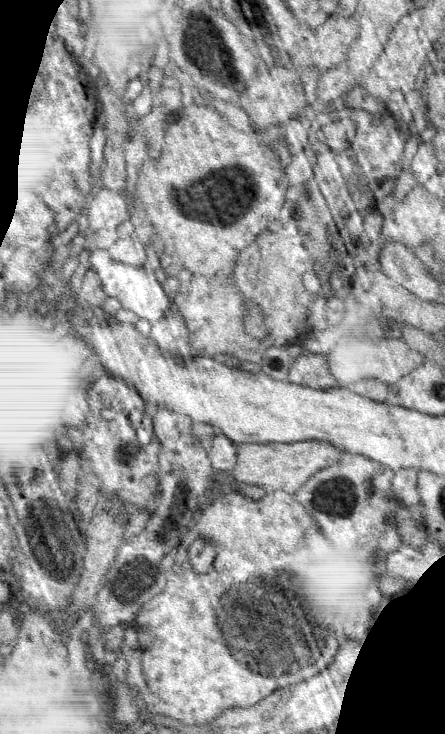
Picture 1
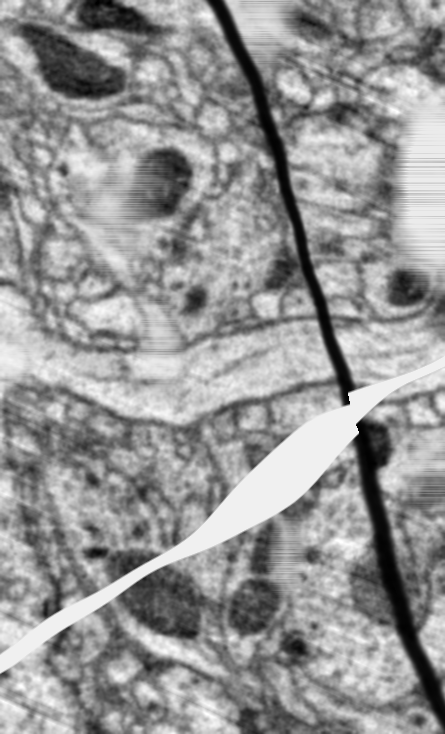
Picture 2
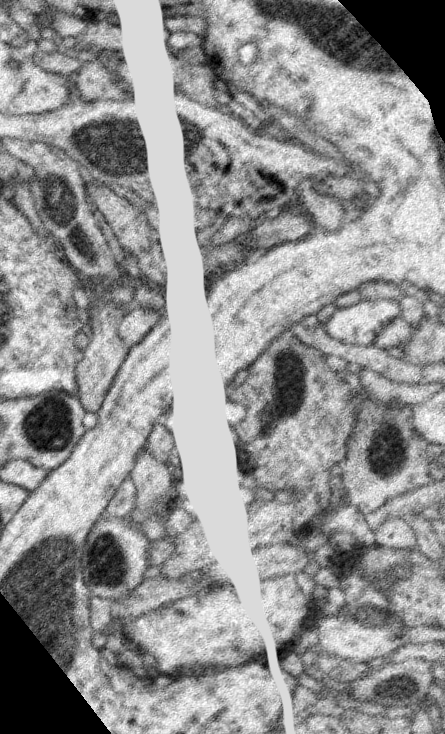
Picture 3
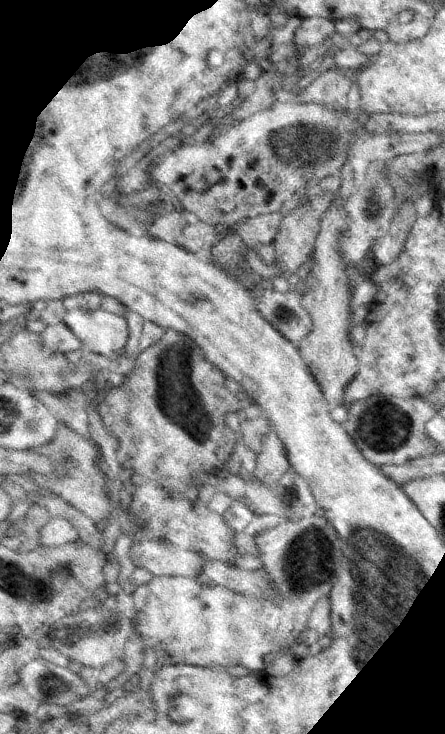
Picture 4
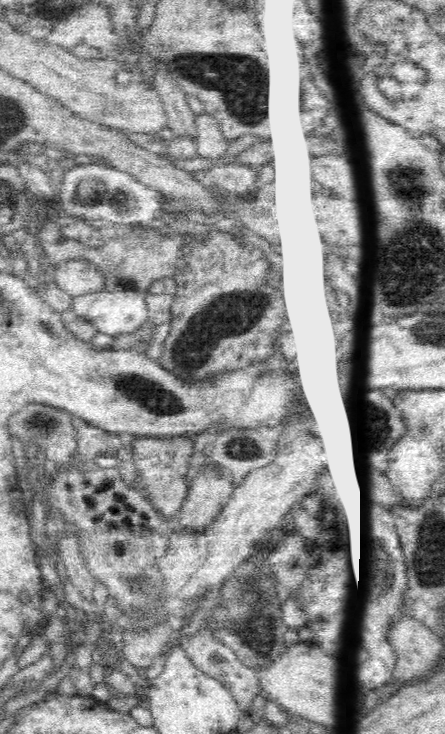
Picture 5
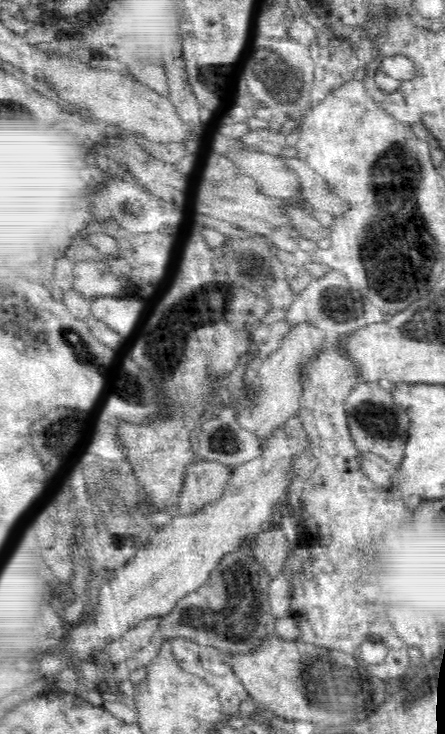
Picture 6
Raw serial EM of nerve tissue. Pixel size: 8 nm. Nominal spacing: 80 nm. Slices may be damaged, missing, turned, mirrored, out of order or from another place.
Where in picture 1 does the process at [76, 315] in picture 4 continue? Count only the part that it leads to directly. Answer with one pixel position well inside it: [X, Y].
[135, 290]

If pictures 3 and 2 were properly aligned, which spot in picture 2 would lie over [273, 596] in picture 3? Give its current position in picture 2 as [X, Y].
[316, 155]

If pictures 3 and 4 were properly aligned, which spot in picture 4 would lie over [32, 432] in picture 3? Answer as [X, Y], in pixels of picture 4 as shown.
[403, 432]

